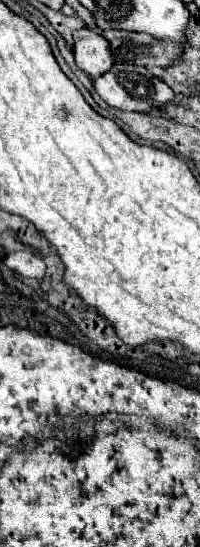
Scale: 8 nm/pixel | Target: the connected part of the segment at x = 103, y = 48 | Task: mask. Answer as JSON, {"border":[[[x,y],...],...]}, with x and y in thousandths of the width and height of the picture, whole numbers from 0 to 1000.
{"border":[[[405,51],[365,62],[375,80],[365,80],[365,99],[375,99],[375,117],[405,124],[455,146],[495,143],[505,135],[545,132],[565,121],[555,91],[535,84],[535,73],[505,69],[495,62]]]}

